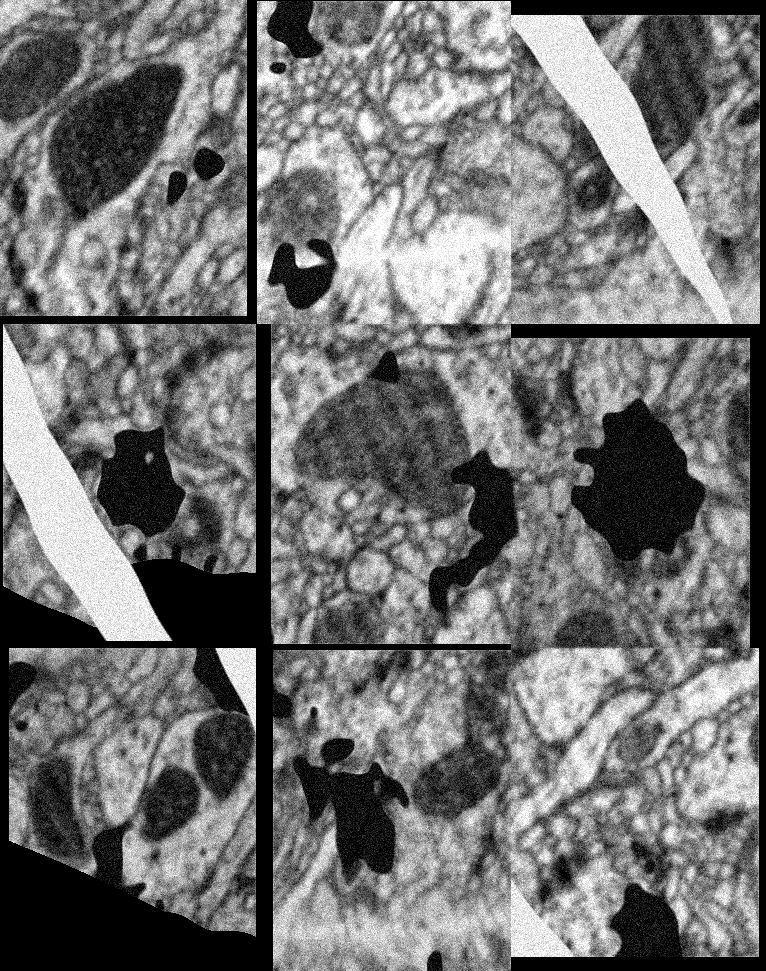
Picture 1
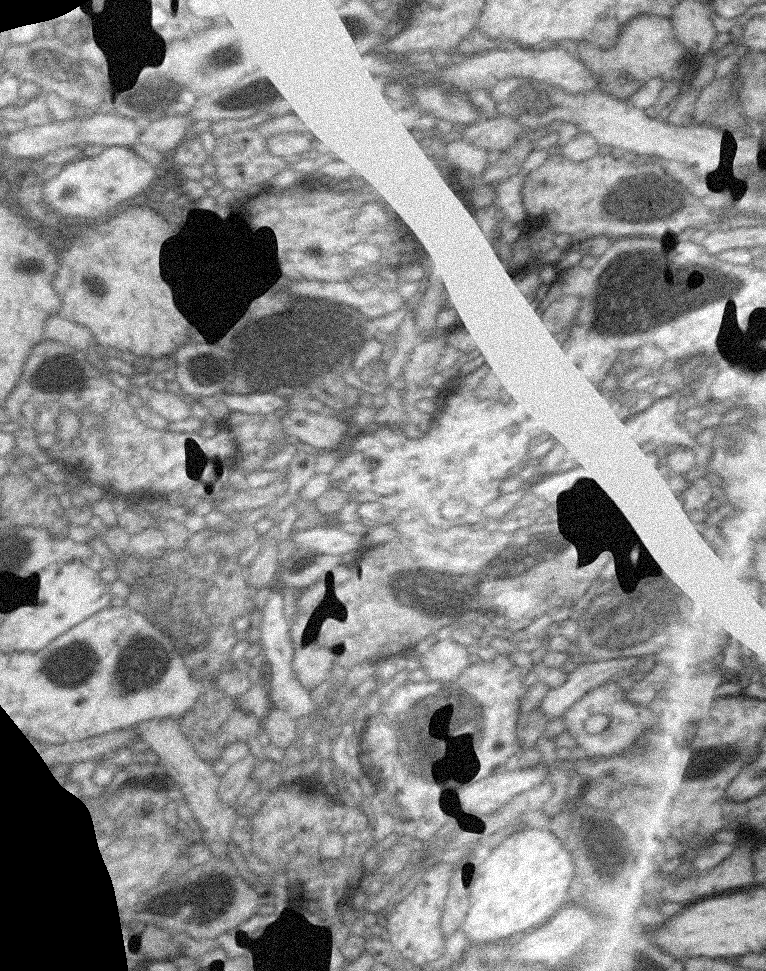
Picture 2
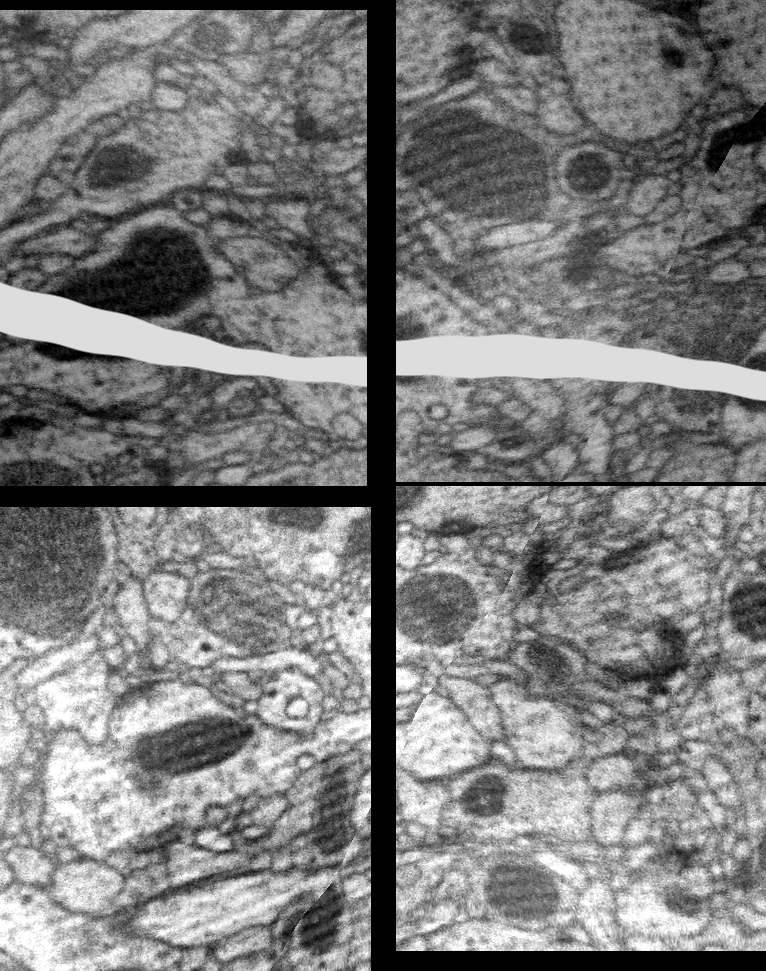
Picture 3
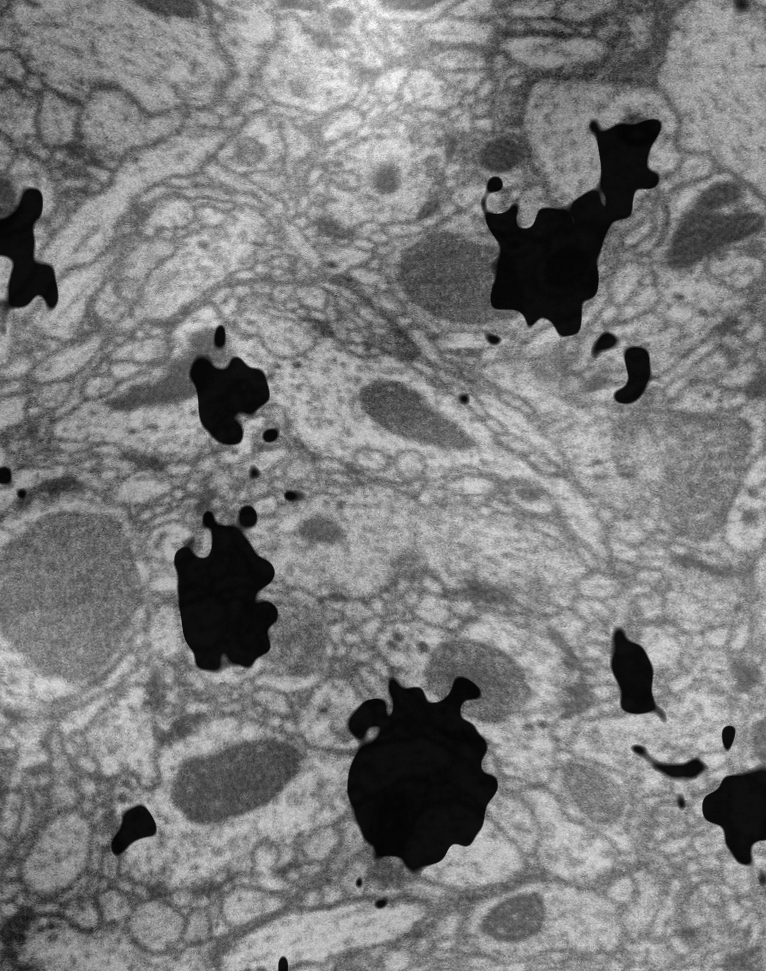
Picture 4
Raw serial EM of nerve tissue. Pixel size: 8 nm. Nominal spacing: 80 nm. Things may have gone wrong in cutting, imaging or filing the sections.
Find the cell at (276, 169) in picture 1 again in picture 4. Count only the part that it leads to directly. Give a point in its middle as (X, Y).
(433, 610)

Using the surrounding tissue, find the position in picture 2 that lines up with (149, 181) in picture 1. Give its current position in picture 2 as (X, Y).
(640, 347)

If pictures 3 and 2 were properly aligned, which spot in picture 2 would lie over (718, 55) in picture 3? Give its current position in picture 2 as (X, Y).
(45, 276)

